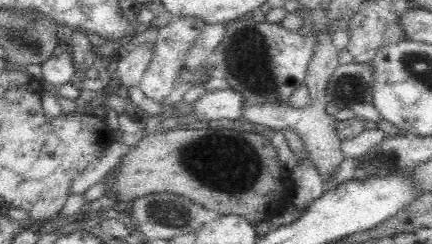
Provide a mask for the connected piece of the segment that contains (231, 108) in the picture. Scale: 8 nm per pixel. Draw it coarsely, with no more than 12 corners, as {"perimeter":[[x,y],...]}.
{"perimeter":[[231,88],[205,91],[191,104],[204,124],[237,122],[245,100]]}

